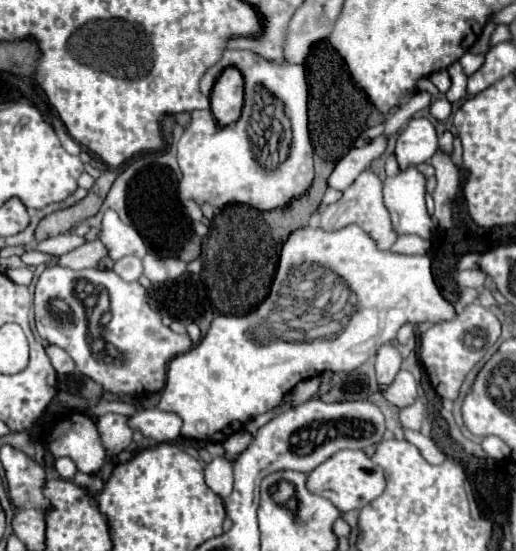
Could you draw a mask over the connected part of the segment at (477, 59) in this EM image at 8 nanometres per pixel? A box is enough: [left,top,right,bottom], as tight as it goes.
[458,52,484,76]

